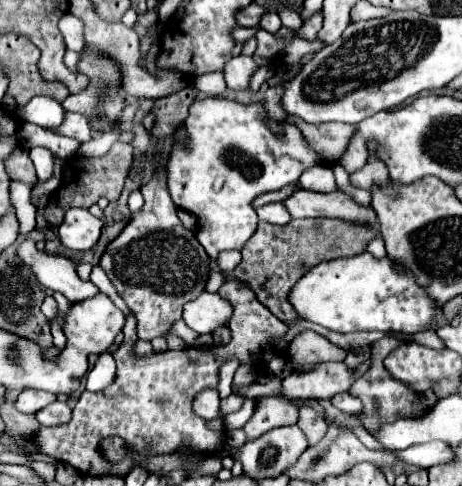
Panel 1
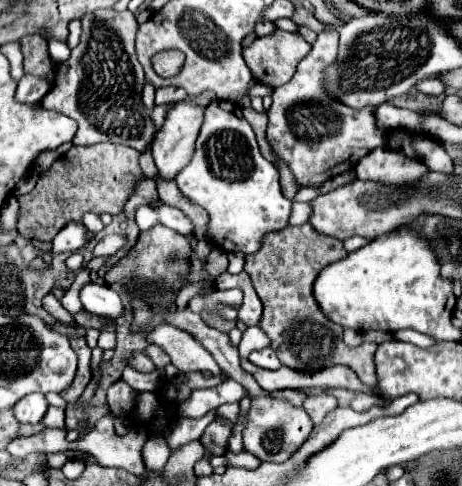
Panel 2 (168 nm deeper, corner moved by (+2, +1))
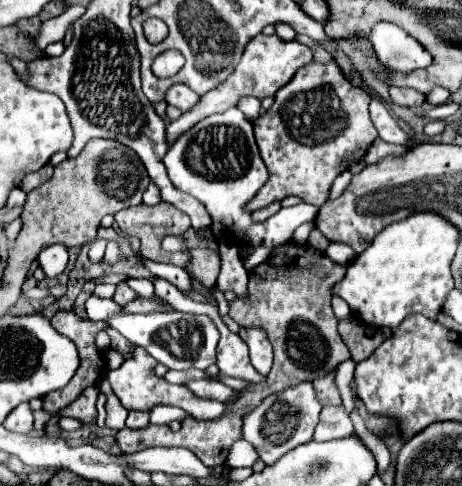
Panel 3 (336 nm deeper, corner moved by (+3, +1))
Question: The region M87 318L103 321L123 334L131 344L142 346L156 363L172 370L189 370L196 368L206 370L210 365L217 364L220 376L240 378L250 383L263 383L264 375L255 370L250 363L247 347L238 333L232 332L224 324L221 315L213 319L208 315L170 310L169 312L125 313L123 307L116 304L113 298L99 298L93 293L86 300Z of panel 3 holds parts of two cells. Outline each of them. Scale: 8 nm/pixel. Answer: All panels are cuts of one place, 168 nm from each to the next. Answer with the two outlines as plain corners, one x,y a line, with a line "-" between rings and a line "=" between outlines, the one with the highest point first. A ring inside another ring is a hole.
93,293
86,300
85,307
88,319
108,323
111,328
123,334
132,345
142,346
154,362
167,366
168,369
206,370
216,362
220,333
208,315
196,315
173,309
169,312
125,313
123,307
116,304
113,298
99,298
=
221,315
215,316
213,322
220,333
215,362
219,368
219,375
240,378
250,383
263,383
265,377
250,363
246,344
240,335
228,329

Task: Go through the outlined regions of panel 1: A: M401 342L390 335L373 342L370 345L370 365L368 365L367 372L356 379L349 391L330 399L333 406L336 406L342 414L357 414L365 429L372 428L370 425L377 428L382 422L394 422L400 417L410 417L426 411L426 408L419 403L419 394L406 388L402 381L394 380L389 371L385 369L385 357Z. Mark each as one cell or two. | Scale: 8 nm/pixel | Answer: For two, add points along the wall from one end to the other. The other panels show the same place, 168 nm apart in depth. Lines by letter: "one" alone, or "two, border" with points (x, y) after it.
A: two, border (347, 391), (361, 401), (363, 407), (358, 414)

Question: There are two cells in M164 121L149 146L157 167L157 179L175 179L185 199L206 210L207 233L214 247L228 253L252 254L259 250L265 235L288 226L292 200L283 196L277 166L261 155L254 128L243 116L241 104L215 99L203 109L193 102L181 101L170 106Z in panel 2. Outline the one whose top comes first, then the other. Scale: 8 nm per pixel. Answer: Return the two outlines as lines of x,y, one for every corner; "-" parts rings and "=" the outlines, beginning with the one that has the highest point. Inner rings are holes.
215,99
204,108
203,123
194,145
193,159
174,179
178,191
188,202
206,210
206,227
210,242
225,252
252,254
259,250
265,235
288,226
292,200
283,196
277,166
261,155
254,128
243,116
241,104
=
178,102
170,106
165,122
159,131
156,131
150,149
152,149
153,160
157,167
157,179
166,181
173,180
181,169
185,168
193,159
194,145
198,138
198,132
203,123
204,109
193,104
193,102

